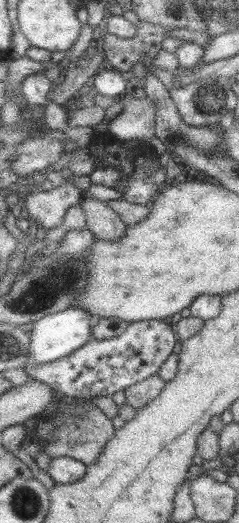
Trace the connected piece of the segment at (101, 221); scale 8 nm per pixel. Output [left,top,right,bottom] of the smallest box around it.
[78,191,127,241]

